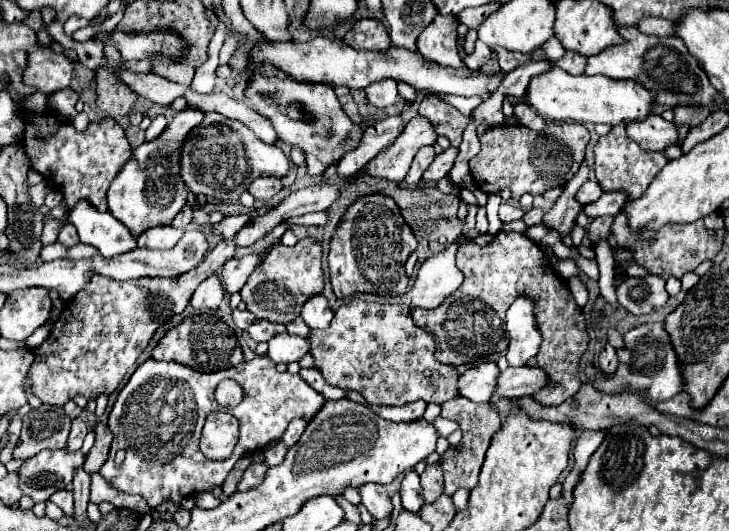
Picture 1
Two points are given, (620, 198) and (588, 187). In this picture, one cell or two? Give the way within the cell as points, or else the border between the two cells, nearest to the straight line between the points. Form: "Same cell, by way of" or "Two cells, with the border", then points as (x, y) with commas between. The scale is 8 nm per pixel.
Two cells, with the border (583, 208), (587, 204), (596, 202), (604, 194), (604, 192)

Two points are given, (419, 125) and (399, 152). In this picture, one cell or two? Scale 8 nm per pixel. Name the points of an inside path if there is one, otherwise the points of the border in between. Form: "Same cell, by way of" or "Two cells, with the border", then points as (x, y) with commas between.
Same cell, by way of (406, 141)

